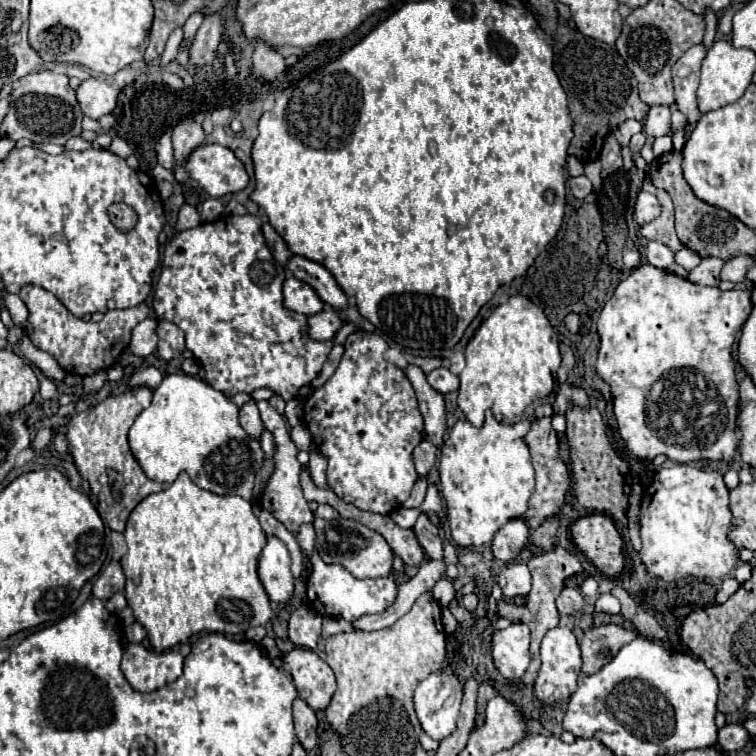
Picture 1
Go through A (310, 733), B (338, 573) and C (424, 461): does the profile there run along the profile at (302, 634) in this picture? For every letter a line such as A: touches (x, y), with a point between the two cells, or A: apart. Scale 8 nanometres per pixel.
A: apart
B: touches (313, 609)
C: apart

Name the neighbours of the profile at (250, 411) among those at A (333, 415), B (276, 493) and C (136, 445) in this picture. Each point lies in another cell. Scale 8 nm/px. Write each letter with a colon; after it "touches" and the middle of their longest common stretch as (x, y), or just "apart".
A: apart
B: touches (259, 415)
C: touches (244, 429)

